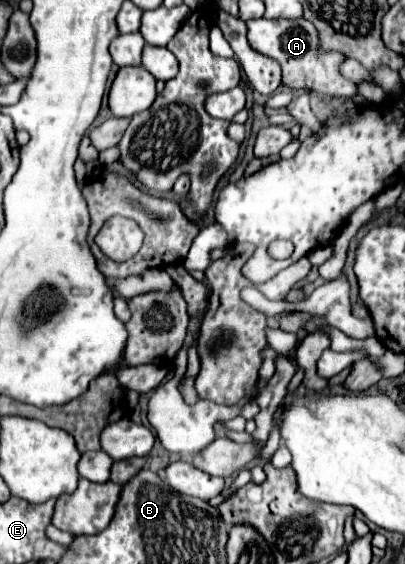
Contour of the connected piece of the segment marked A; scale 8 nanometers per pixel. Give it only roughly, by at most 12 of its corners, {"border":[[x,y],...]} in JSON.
{"border":[[246,22],[250,46],[282,66],[282,86],[356,96],[340,52],[318,54],[298,22]]}

